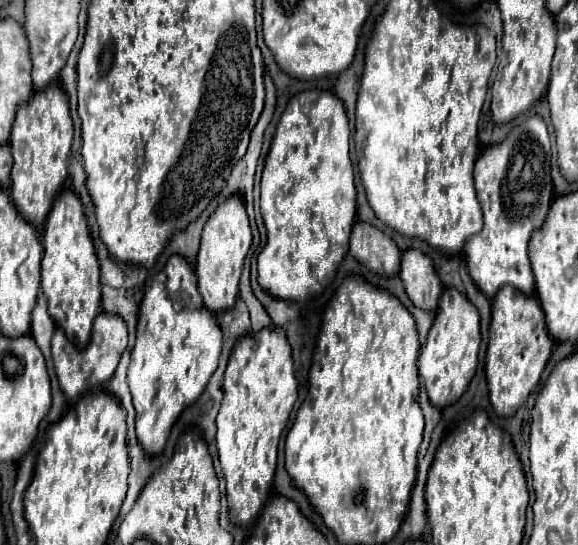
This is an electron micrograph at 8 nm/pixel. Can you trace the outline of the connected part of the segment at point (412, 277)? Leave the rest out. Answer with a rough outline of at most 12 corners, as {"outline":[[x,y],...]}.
{"outline":[[402,253],[400,277],[416,307],[436,311],[442,283],[428,255]]}

